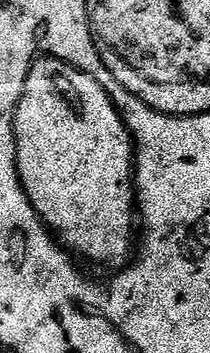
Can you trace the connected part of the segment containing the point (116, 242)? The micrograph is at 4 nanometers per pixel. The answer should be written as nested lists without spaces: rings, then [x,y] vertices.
[[[53,64],[48,69],[36,69],[28,73],[26,87],[22,91],[22,99],[16,108],[16,166],[20,182],[34,211],[69,254],[75,255],[77,258],[85,257],[86,260],[93,261],[96,265],[124,267],[129,264],[134,253],[134,248],[132,249],[132,217],[134,221],[134,210],[137,208],[136,190],[133,185],[134,146],[132,136],[129,135],[126,123],[120,117],[120,112],[114,107],[108,92],[97,81],[90,79],[90,75],[73,69],[59,69],[57,65]]]

